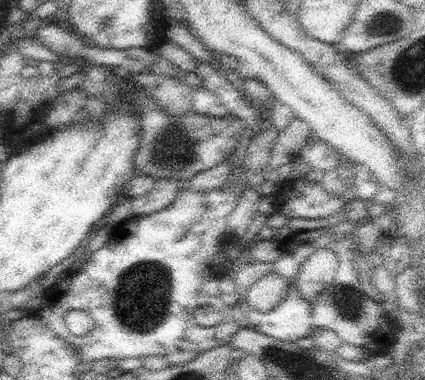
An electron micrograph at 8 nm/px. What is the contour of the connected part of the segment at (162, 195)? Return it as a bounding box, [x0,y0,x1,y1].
[131,178,183,216]

